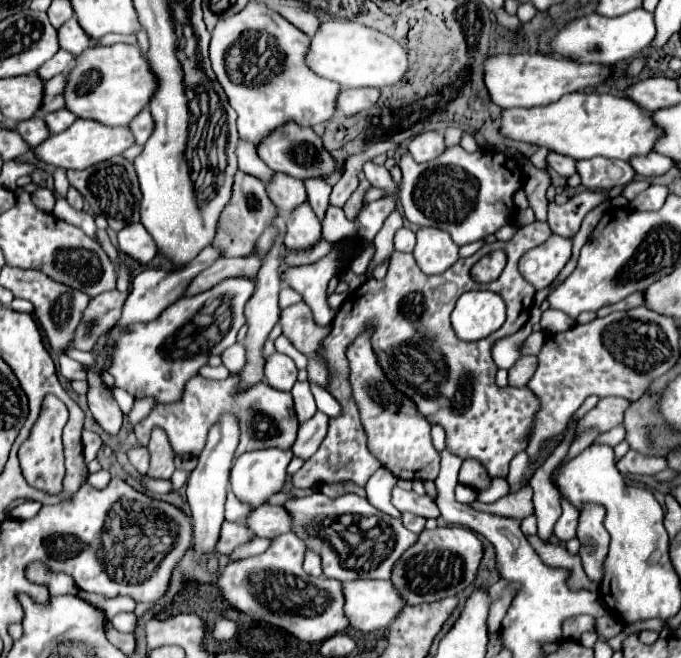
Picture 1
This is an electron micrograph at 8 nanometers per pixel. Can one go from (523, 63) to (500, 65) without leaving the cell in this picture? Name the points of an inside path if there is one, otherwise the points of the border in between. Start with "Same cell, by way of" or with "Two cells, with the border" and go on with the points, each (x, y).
Same cell, by way of (512, 68)

